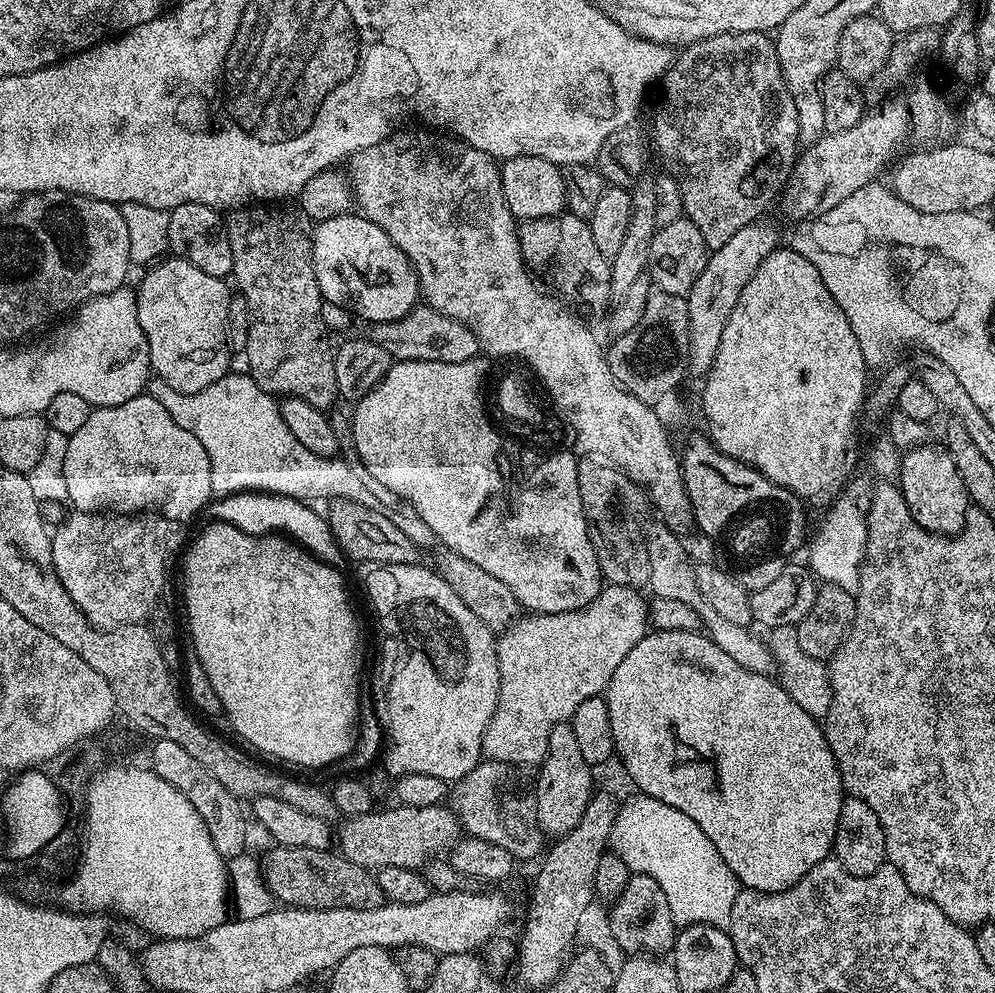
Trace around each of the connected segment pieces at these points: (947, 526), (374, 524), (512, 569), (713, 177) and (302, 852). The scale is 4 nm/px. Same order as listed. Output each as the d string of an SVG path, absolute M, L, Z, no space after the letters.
M925 442L901 455L898 487L918 526L939 536L957 536L964 529L964 519L970 507L968 491L947 447L940 445L939 448L932 443Z
M334 500L327 505L326 519L338 546L349 561L361 560L367 566L419 564L422 557L416 544L399 528L400 524L378 510L370 510L353 500Z
M398 360L392 368L380 379L380 384L374 386L361 400L355 401L352 412L352 444L356 447L355 459L359 467L385 493L393 492L400 500L408 500L410 507L416 511L416 516L440 539L443 547L454 550L454 554L462 554L474 566L482 566L494 578L499 578L505 586L510 586L510 594L518 601L521 609L532 614L562 614L573 612L593 604L598 598L602 587L602 577L598 558L594 554L594 546L590 542L588 523L582 510L582 494L578 494L578 456L571 447L563 448L556 439L560 432L556 429L556 420L549 418L544 424L542 434L542 455L544 464L532 464L532 460L520 460L504 440L496 440L492 432L488 432L488 424L484 424L484 416L480 416L480 400L476 400L476 388L480 388L480 372L484 372L484 362L467 360L466 362L422 362L421 360Z
M731 32L730 34L718 34L714 38L699 40L687 45L684 52L672 61L672 69L664 76L664 101L656 112L656 121L652 124L652 132L656 135L656 148L664 159L663 171L673 176L678 182L678 190L682 190L682 202L684 203L684 216L702 230L702 238L708 249L722 246L731 236L738 234L742 226L757 223L760 216L768 208L772 199L777 199L778 190L785 187L790 173L798 159L798 145L800 135L798 134L798 110L794 110L794 98L788 89L786 78L782 72L782 66L776 53L776 45L771 35L763 32Z
M279 846L269 847L269 852L262 856L262 871L266 887L272 892L272 897L276 902L290 908L377 908L379 904L385 903L384 895L380 893L380 888L376 884L375 875L369 869L358 866L341 856L336 850L306 850L305 848L282 848Z

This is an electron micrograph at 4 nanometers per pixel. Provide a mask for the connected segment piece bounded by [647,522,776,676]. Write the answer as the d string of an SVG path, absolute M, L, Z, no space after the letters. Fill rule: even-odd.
M656 522L656 525L654 524L647 529L648 553L650 554L650 578L647 587L652 588L651 595L671 598L690 606L700 615L703 631L711 636L715 644L722 646L722 650L726 650L726 654L730 654L730 658L734 658L734 662L738 662L738 666L746 666L746 670L754 670L763 676L769 675L776 668L776 659L772 656L769 645L763 639L760 641L758 637L751 636L748 628L738 626L734 622L726 622L726 618L722 618L722 614L718 614L714 610L714 606L710 606L704 601L698 590L696 568L694 563L692 564L691 558L688 557L687 550L684 549L685 541L681 537L675 536L664 523Z

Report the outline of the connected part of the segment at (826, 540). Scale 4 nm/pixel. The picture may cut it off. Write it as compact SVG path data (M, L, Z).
M843 491L831 504L830 511L820 528L813 533L809 543L808 567L819 581L842 586L854 592L860 584L860 565L864 561L865 544L868 541L868 501L869 497L855 496Z

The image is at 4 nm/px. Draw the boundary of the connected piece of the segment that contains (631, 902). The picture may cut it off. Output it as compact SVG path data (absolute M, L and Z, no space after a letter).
M639 874L629 875L626 888L617 900L611 901L612 913L608 916L608 928L612 931L612 940L624 951L624 954L668 954L672 943L676 941L678 925L672 921L670 906L666 902L666 894L662 894L662 886L654 882L654 878Z

